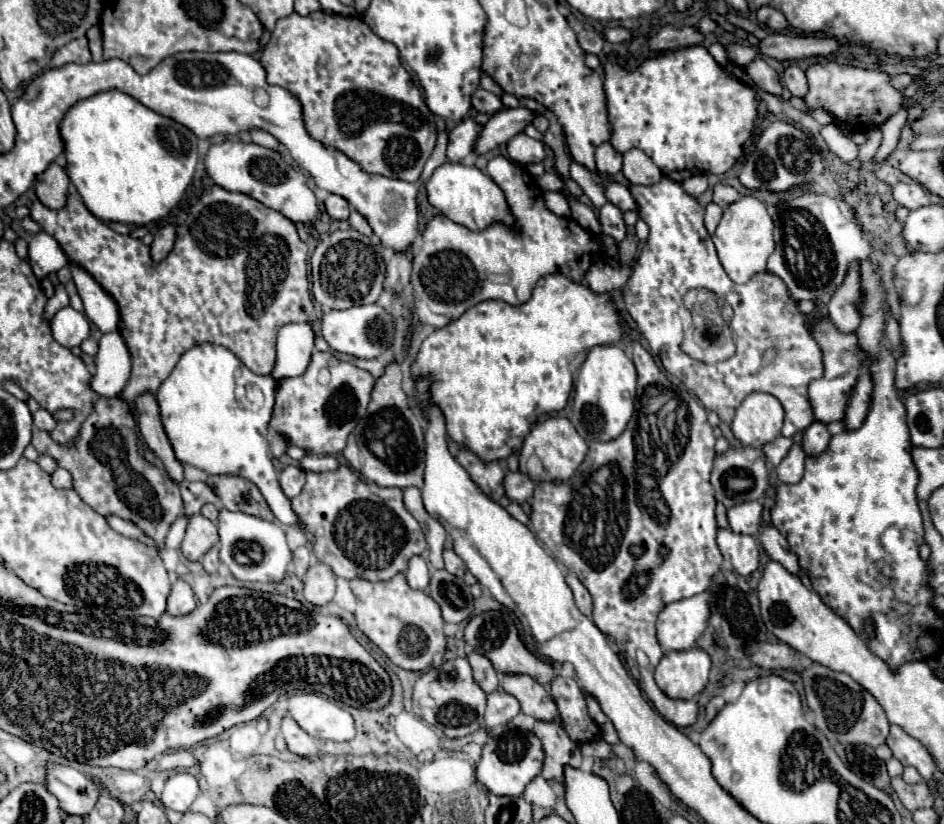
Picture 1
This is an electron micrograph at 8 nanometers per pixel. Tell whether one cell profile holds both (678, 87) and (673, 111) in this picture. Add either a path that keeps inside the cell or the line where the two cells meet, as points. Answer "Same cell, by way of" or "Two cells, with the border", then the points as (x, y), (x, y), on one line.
Same cell, by way of (673, 98)

